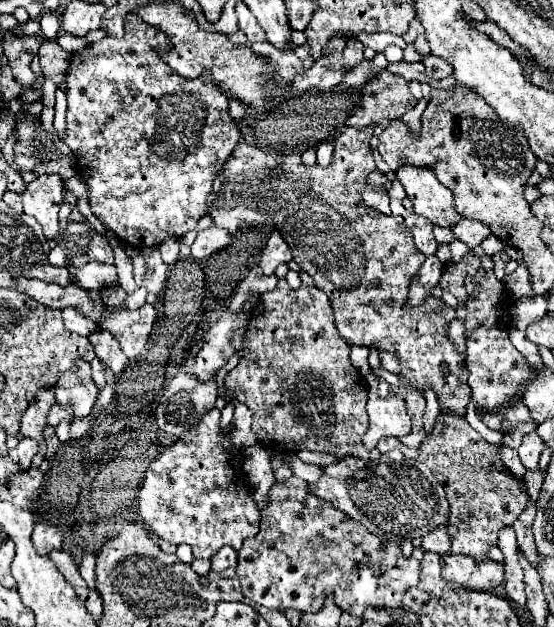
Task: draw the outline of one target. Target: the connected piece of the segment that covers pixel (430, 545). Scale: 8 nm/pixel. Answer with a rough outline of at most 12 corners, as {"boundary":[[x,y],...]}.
{"boundary":[[445,525],[421,539],[421,547],[433,553],[449,553]]}

